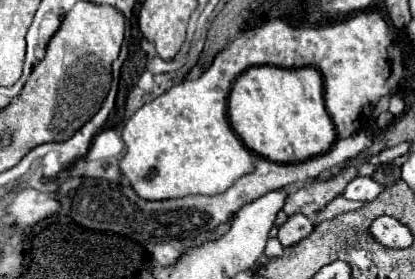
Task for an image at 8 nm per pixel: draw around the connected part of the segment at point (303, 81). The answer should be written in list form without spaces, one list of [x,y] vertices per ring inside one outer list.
[[[313,66],[247,68],[231,88],[229,122],[251,152],[279,164],[297,164],[319,156],[337,140],[335,124],[323,104],[323,78]]]

